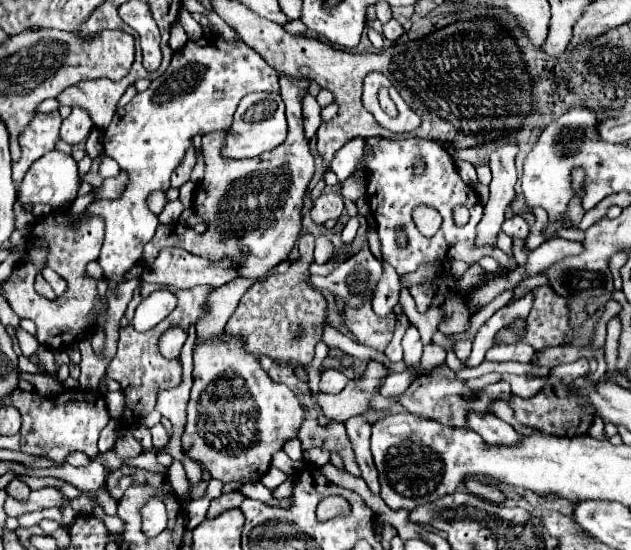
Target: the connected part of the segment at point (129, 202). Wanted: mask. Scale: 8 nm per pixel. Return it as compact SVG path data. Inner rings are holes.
M219 36L189 40L173 54L165 74L153 80L145 92L137 92L127 106L117 108L113 122L103 132L103 146L105 154L127 174L129 182L119 198L93 202L85 210L85 216L103 216L105 242L99 254L99 266L109 282L125 282L125 274L139 262L143 246L155 234L159 220L147 208L145 198L153 190L165 192L169 188L169 176L183 160L191 138L199 132L207 134L229 128L243 96L251 92L279 92L277 72L269 68L267 72L255 70L259 68L257 64L261 64L261 60L257 60L255 54L235 54L233 74L219 72Z

